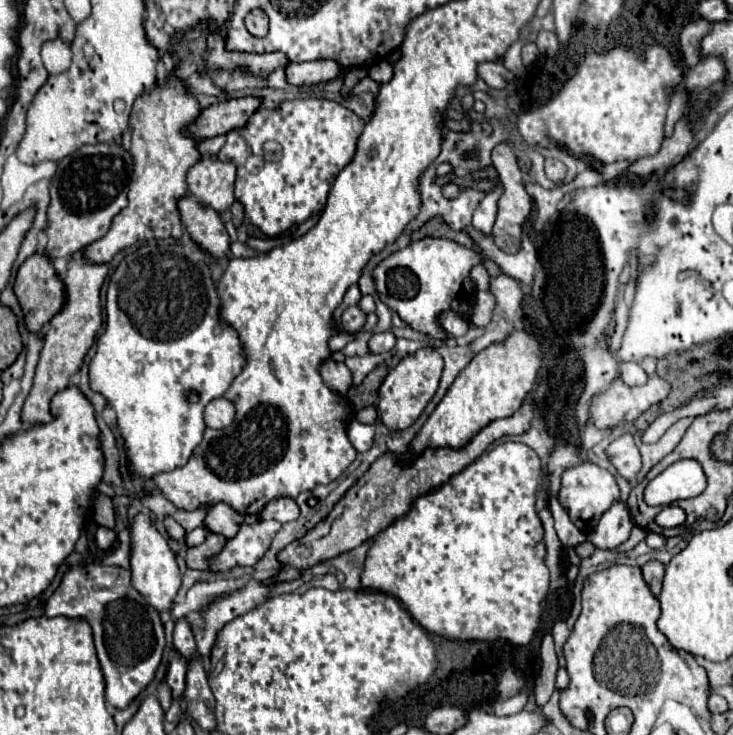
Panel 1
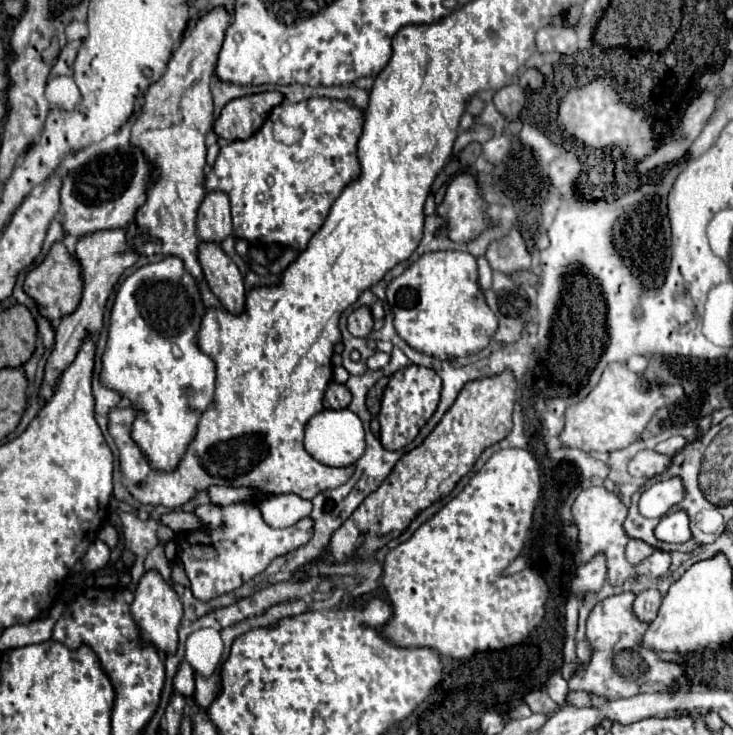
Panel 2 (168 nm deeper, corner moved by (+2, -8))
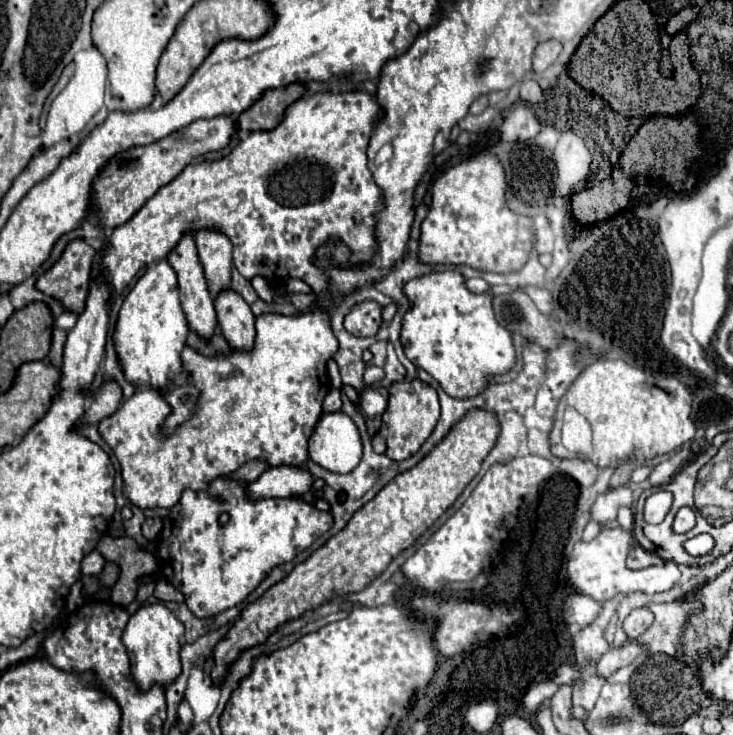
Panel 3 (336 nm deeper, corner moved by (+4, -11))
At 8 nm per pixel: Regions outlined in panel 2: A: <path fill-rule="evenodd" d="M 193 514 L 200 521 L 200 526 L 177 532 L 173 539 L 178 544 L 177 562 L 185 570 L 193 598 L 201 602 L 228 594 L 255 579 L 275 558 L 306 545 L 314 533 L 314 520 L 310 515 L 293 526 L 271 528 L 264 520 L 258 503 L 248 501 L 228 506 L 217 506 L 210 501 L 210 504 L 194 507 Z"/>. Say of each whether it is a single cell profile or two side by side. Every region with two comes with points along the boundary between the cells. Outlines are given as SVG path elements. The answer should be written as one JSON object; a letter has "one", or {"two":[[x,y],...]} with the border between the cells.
{"A":"one"}

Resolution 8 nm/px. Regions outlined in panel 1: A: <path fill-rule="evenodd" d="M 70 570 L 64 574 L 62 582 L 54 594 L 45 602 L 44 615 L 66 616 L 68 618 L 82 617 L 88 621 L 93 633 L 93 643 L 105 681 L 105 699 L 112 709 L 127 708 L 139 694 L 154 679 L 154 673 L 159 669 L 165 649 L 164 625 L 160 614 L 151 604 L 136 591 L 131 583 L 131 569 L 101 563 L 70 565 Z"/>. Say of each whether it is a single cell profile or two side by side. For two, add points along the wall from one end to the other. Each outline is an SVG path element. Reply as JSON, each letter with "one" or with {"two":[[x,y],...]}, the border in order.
{"A":"one"}

